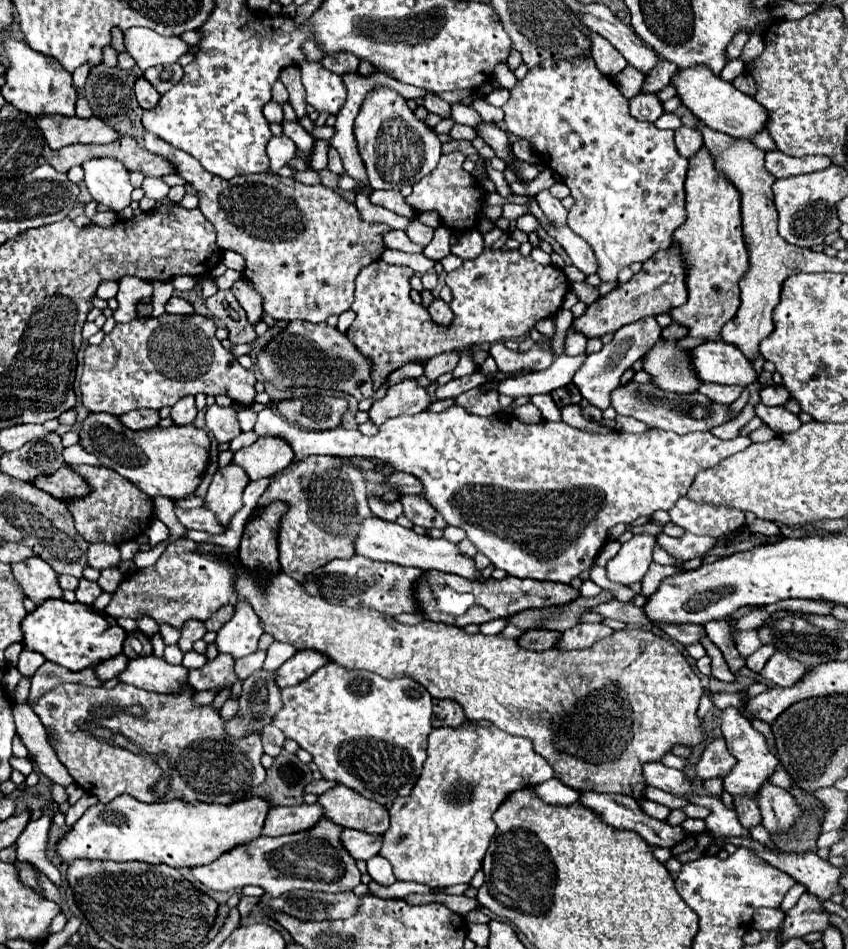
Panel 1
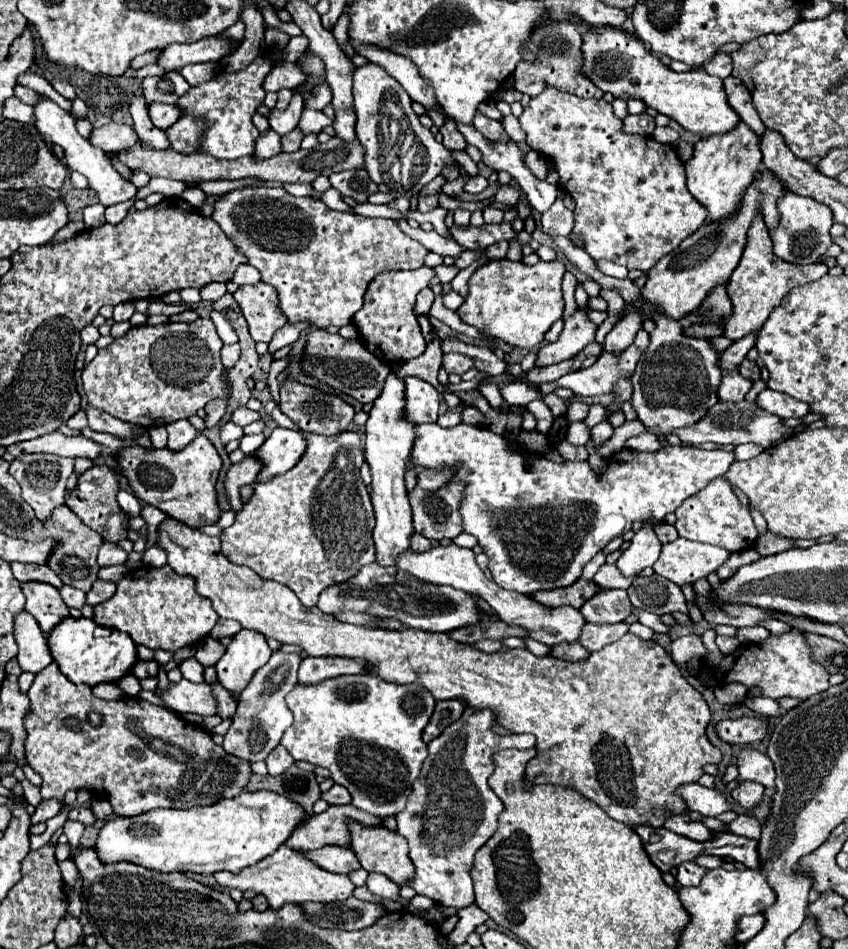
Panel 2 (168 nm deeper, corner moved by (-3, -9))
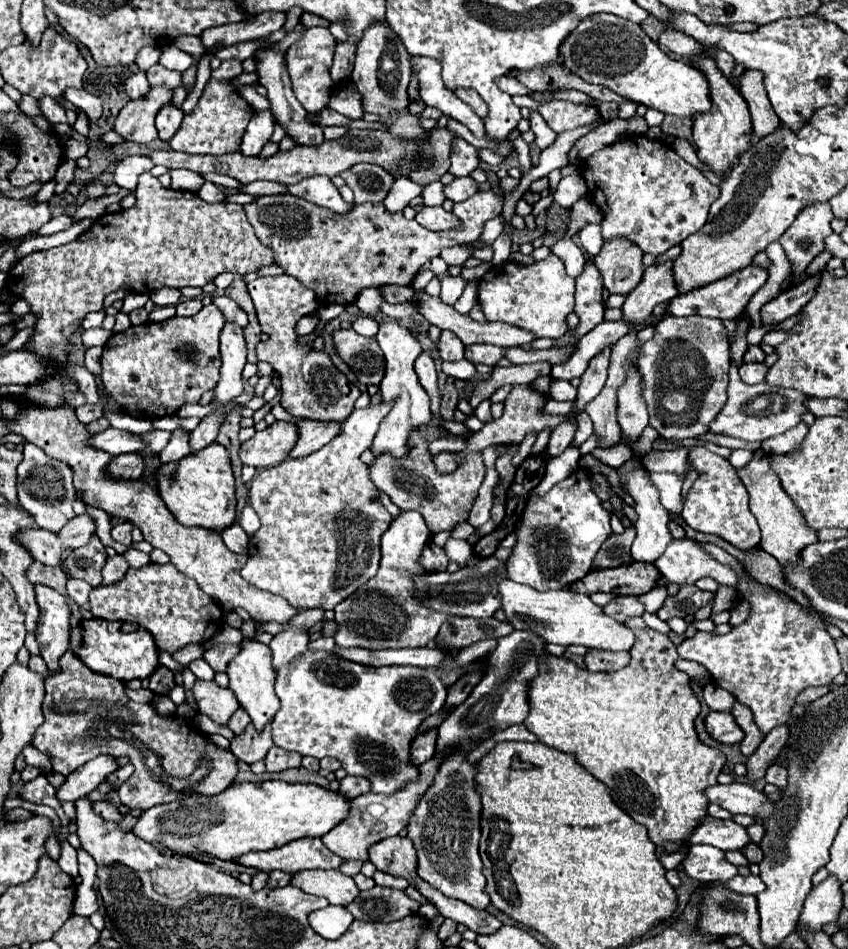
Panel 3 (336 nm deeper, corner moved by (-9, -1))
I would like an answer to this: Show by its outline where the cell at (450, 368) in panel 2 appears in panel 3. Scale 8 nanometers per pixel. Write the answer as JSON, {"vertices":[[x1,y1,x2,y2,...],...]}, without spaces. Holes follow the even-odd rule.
{"vertices":[[469,345,465,349,465,359,473,363,499,363,505,357,505,349,497,345]]}

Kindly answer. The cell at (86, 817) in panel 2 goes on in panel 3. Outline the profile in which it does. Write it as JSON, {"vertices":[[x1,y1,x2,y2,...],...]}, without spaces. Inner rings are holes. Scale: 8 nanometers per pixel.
{"vertices":[[97,801,97,803,93,803,93,807,95,807,97,815,101,815,103,819,109,819,109,821,115,821,115,823,119,823,123,819,123,815,119,813,119,809,115,805,111,805,111,803]]}

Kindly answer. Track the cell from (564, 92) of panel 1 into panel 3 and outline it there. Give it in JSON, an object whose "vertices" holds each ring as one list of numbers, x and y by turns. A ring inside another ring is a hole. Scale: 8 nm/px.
{"vertices":[[641,135,603,147,601,153,593,153,585,165,583,177,589,187,589,197,593,197,603,211,603,237,625,235,633,239,643,253,661,255,697,233,705,225,709,207,719,195,719,187,711,185,699,169,683,161,671,145,649,141]]}

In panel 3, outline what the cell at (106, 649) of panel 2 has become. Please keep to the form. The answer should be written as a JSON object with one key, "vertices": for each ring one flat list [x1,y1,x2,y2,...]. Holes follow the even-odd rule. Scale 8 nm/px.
{"vertices":[[89,619,81,623,83,627,83,637,85,637,85,647,79,653,79,659,97,673,121,679,123,683,131,679,147,679,159,663,159,649,155,645,153,635,145,631,145,627,137,627,131,633,121,631,121,623,113,621,103,621,103,619]]}

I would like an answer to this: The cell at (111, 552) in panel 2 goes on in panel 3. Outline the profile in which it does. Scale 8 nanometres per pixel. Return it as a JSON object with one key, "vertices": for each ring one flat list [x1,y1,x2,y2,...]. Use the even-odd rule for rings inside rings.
{"vertices":[[121,521,121,523,117,523,117,525,111,529,111,537,113,537,115,541,123,543,123,545,131,545,132,530,133,525,131,525,131,523,125,523,125,521]]}

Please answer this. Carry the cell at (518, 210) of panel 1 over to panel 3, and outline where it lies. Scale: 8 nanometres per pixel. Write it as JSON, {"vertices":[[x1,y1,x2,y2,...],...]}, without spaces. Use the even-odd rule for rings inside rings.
{"vertices":[[423,207,415,219,419,225,431,231,447,231,457,227,457,217,453,213,447,213,443,207]]}

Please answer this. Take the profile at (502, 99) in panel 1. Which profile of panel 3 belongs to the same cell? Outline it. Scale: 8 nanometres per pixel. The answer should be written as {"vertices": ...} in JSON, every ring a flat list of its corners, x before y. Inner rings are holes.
{"vertices":[[513,97,513,103,519,105,519,108,527,107,531,111,533,109,538,111,555,133,591,125,601,119,601,113,597,107,593,109,591,105,581,105,571,101,553,99,550,102,537,102,531,97]]}

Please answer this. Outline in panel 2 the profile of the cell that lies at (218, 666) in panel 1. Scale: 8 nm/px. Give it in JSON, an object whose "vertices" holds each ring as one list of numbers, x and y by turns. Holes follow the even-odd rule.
{"vertices":[[215,681,215,683,209,683,211,685,211,691,213,691,213,697,215,697,215,701,217,701,217,715,219,717,233,717,233,713,235,713,235,707,237,707,237,697,231,693,231,691,227,691,219,681]]}

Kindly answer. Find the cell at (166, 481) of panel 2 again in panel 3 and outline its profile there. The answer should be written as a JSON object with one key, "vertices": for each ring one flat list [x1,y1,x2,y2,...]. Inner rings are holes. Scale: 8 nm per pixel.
{"vertices":[[211,443,199,455,187,455,181,463,161,465,157,471,157,489,167,509,177,521,189,527,203,527,221,533,235,523,237,499,235,477,229,463,229,453,223,445]]}

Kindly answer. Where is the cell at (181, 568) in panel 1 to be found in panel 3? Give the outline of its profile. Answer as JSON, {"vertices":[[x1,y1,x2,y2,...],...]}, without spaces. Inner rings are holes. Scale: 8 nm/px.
{"vertices":[[149,563,141,569,129,569,123,581,93,589,89,603,91,613,97,619,127,621,145,627,155,637,157,647,171,655,185,645,209,641,223,625,221,607,205,595,191,577,183,575,171,563]]}

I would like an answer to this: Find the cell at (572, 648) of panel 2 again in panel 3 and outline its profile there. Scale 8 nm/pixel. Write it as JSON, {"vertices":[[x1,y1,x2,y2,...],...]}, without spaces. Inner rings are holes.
{"vertices":[[589,649,589,653,585,655,587,661,587,669,589,671,603,671,603,673,611,673,611,671,619,671,623,667,629,665,629,653,627,651,593,651]]}

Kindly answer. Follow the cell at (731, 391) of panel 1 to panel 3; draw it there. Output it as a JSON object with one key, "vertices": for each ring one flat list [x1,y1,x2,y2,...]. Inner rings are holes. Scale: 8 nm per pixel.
{"vertices":[[745,363,745,365,739,367,741,381,745,381,745,383,749,383,749,385,763,383,767,371,769,371,769,367,767,367,765,363]]}

